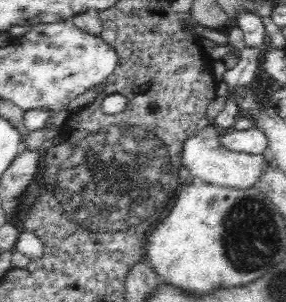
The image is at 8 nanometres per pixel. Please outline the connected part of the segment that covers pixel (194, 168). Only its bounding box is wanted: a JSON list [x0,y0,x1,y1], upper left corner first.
[181,129,266,189]

